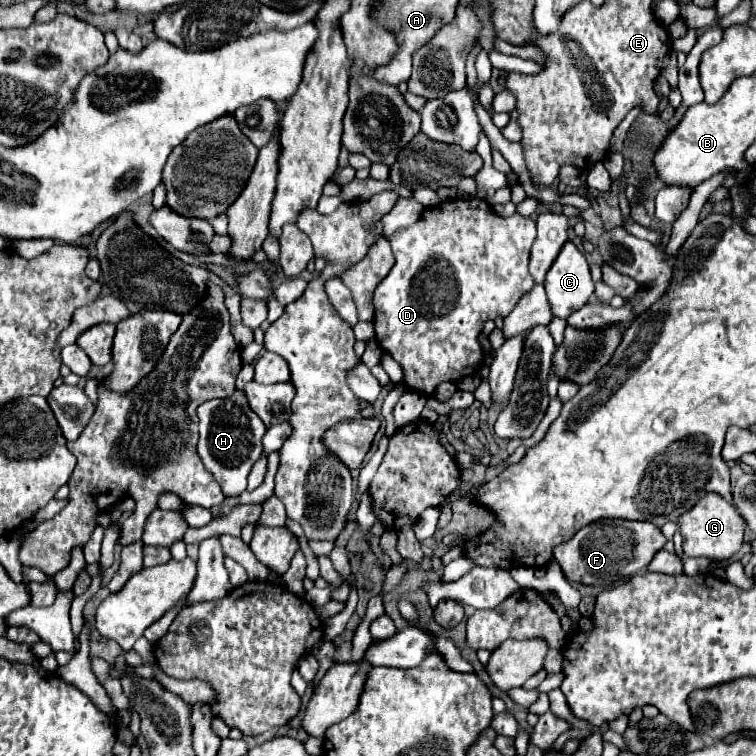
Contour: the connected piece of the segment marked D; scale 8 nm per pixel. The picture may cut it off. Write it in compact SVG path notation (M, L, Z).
M478 197L442 201L426 209L414 225L398 229L388 237L396 265L376 287L374 329L378 345L400 363L404 371L402 381L408 389L432 395L442 381L456 383L466 375L474 375L484 365L484 351L478 343L484 323L488 319L506 317L520 301L520 295L534 287L534 279L528 271L528 255L534 239L536 223L532 223L530 217L518 213L500 217Z

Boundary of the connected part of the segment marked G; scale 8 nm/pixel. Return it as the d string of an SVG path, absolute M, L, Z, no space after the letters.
M716 493L704 495L704 499L700 499L690 511L686 511L678 519L678 525L680 525L680 533L684 537L682 549L690 557L706 557L710 561L730 559L734 553L738 553L738 549L744 543L746 523L742 519L742 515L736 511L736 507L732 503L728 503L726 499L722 499Z

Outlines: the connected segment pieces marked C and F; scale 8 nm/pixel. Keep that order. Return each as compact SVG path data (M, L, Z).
M568 241L546 273L544 281L552 313L560 319L568 319L572 311L580 309L594 293L594 281L590 267L582 251Z
M602 519L582 527L568 543L554 549L554 559L560 563L564 577L570 583L584 585L618 585L638 571L646 569L652 557L664 547L666 537L660 527L648 521Z

